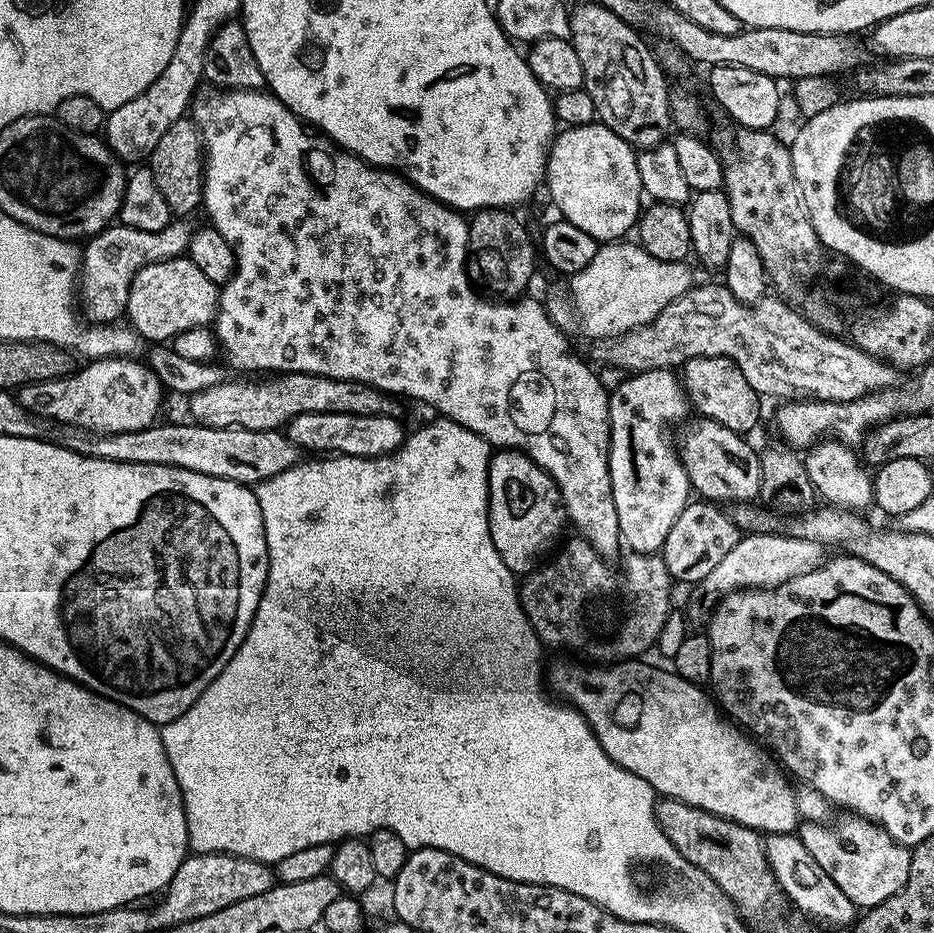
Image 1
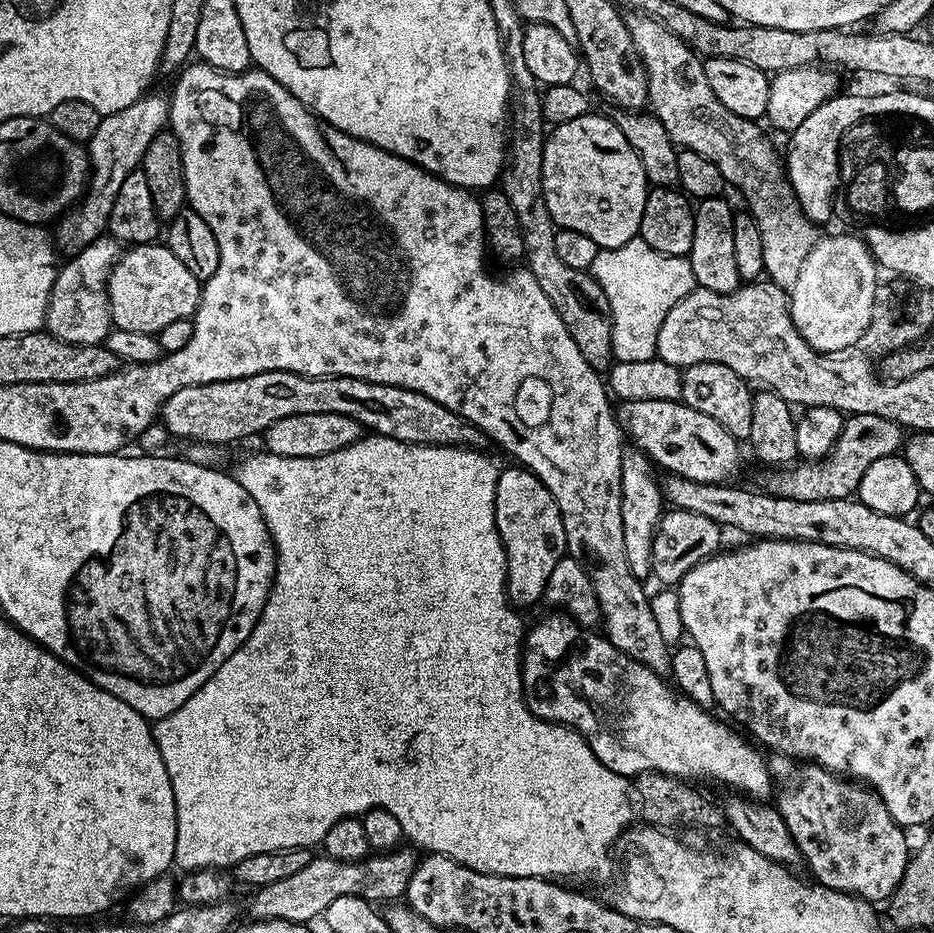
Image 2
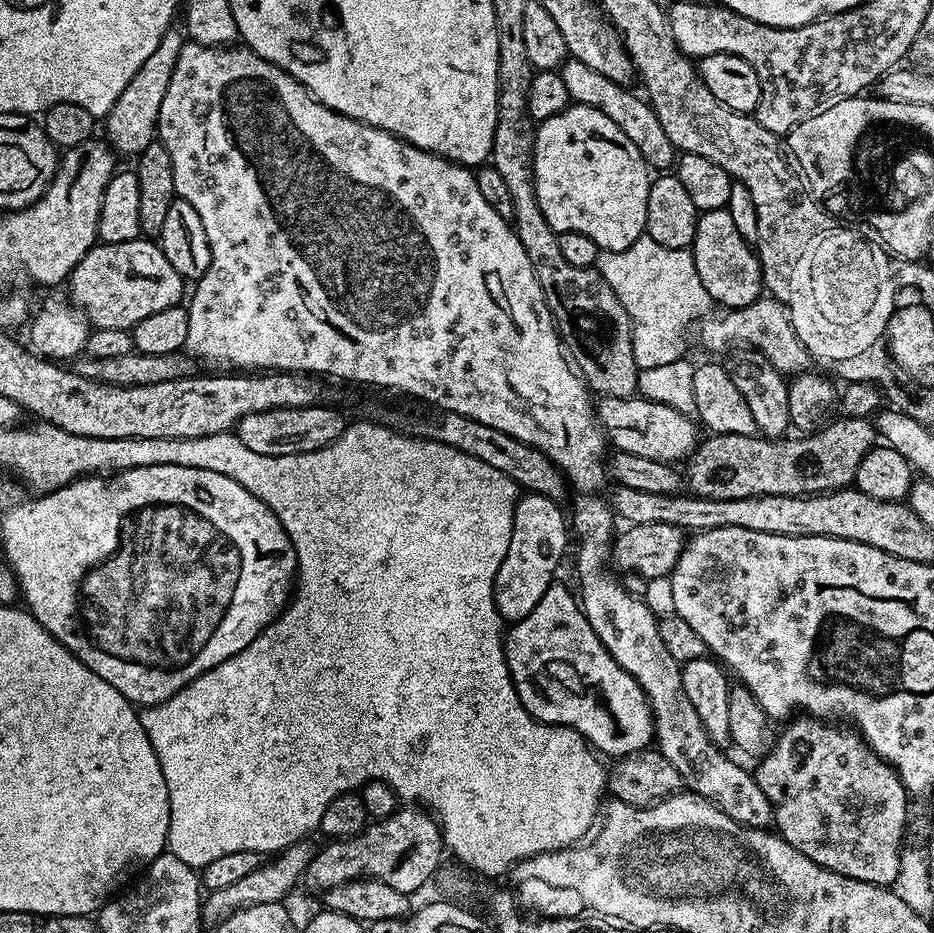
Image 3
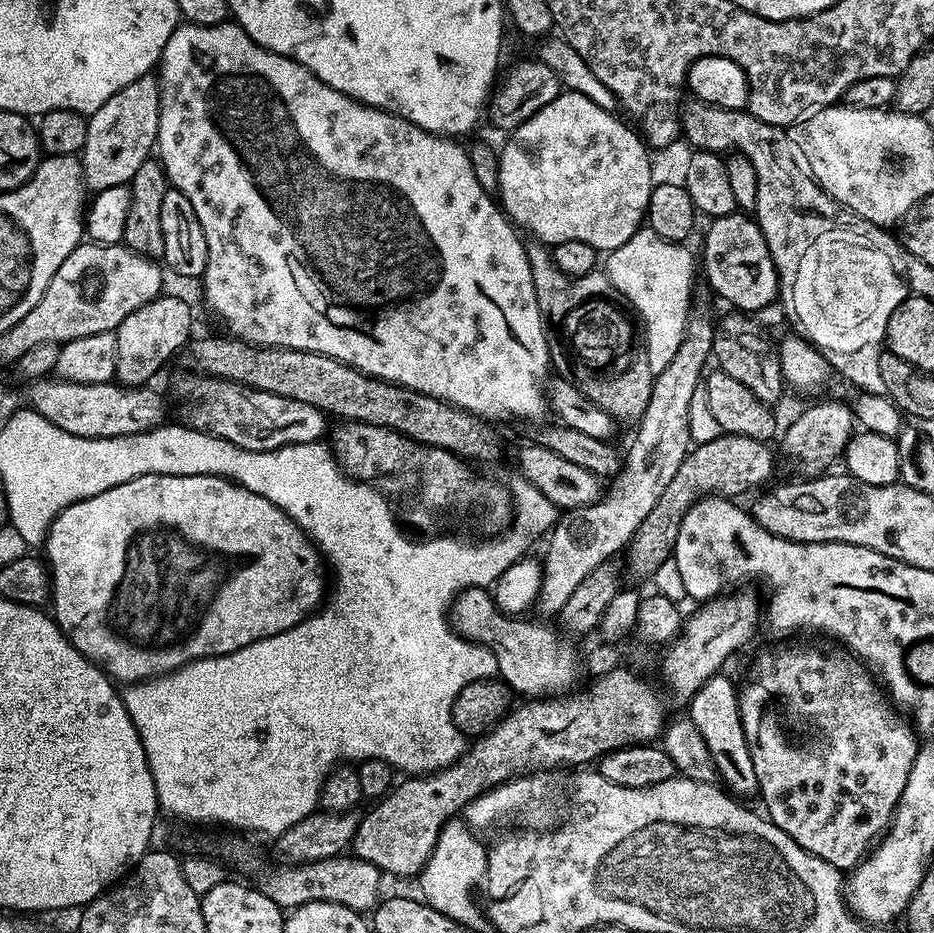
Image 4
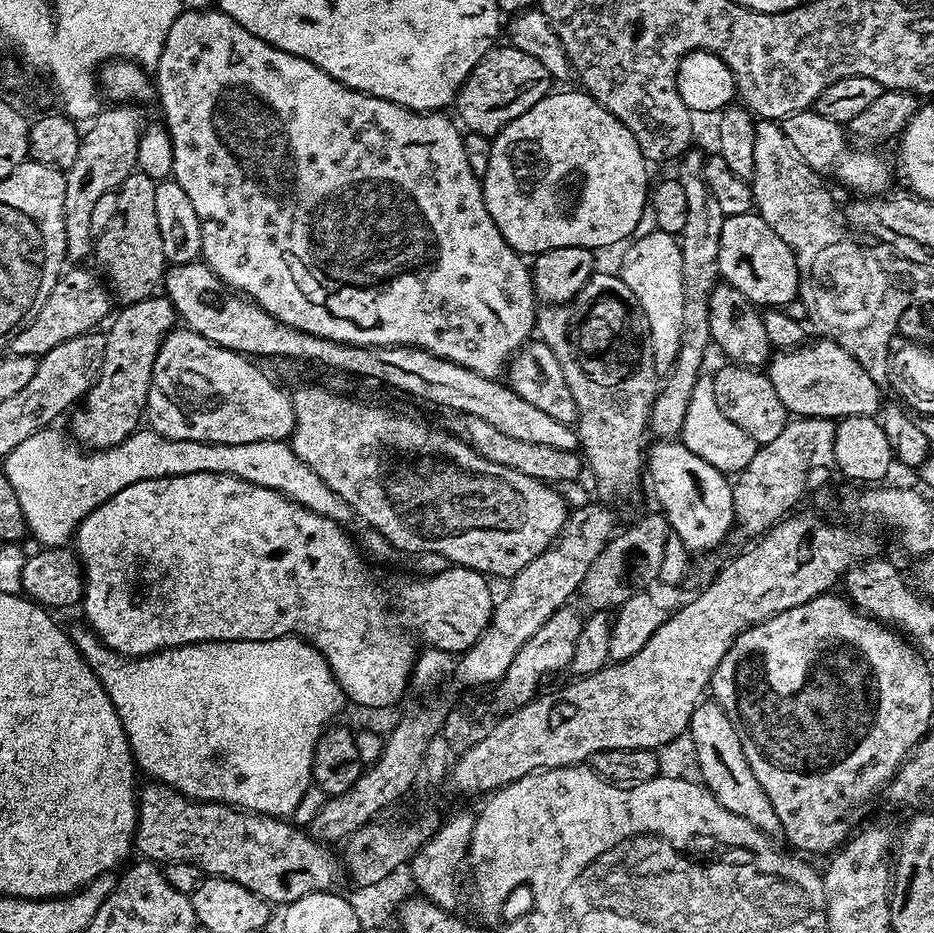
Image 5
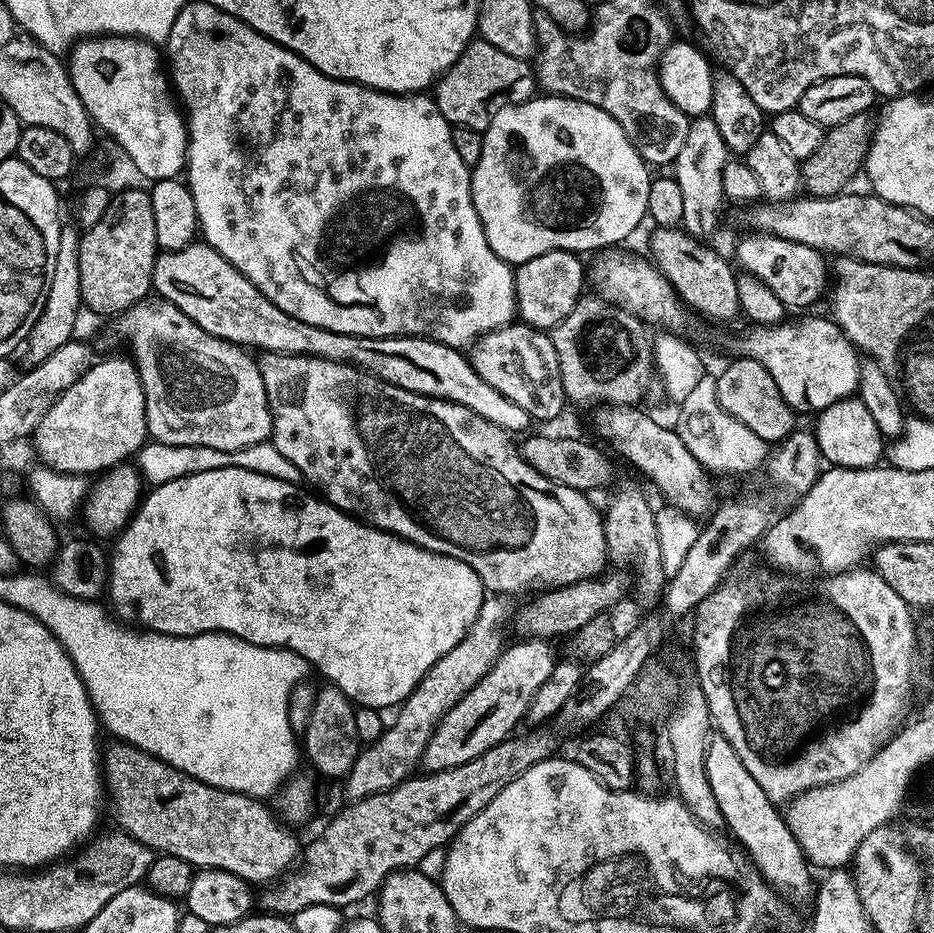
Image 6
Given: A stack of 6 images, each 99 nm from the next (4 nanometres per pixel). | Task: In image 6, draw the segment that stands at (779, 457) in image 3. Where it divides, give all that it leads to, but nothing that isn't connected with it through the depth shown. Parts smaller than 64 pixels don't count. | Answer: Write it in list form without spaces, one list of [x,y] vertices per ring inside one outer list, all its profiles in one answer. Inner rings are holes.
[[[608,570],[599,576],[592,576],[588,580],[567,584],[561,588],[541,591],[542,594],[537,600],[532,600],[521,608],[519,605],[514,612],[514,632],[515,628],[517,632],[515,635],[529,640],[546,641],[551,641],[552,635],[571,637],[592,618],[621,603],[627,592],[629,595],[629,573],[612,571]]]

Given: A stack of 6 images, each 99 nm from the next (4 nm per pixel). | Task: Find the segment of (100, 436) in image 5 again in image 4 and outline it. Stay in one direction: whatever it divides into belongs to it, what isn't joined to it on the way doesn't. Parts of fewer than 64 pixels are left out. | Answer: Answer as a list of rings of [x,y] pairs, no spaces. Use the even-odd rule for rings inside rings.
[[[156,296],[146,306],[138,306],[134,314],[126,314],[116,327],[118,366],[115,379],[125,386],[144,386],[172,355],[188,343],[192,332],[192,308],[180,296]]]

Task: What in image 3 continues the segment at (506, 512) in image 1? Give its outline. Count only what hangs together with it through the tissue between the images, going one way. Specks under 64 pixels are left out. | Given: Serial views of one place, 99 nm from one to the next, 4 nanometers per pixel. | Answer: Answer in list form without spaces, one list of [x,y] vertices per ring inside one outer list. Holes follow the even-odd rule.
[[[528,492],[517,499],[510,546],[494,578],[494,606],[501,620],[515,622],[526,618],[557,579],[556,567],[568,548],[568,536],[570,540],[570,524],[565,509],[563,512],[560,507],[557,501],[537,492]]]

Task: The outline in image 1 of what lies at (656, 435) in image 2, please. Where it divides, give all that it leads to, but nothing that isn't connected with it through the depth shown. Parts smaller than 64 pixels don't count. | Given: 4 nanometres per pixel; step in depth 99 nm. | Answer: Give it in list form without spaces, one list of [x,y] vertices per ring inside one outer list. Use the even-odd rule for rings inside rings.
[[[697,419],[697,424],[689,423],[684,437],[679,437],[678,451],[686,474],[692,483],[692,491],[697,497],[721,506],[735,506],[755,501],[762,486],[762,466],[760,452],[747,444],[745,437],[734,430],[726,430],[713,420]]]

